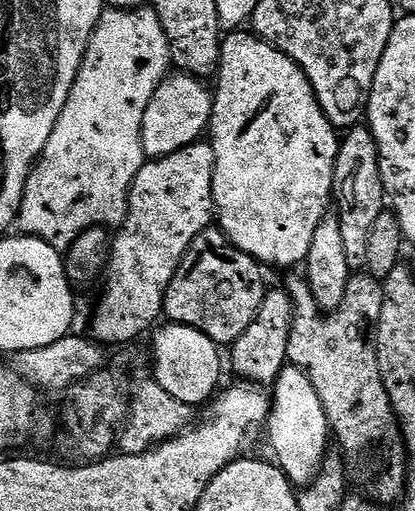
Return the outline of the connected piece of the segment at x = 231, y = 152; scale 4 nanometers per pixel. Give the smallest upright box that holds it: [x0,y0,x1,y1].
[209,33,341,267]

